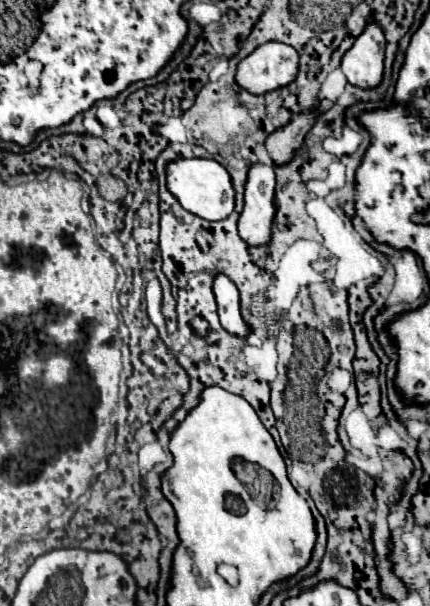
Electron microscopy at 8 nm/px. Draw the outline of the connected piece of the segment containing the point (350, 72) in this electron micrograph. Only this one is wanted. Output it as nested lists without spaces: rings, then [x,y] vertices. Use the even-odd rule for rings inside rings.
[[[368,20],[352,48],[342,56],[340,70],[350,84],[374,88],[382,80],[384,70],[384,32],[376,20]]]

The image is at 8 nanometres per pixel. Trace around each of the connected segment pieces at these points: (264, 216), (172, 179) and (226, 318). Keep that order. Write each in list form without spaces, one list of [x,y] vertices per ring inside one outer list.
[[[256,162],[248,170],[244,184],[244,210],[238,218],[238,232],[248,244],[266,244],[274,218],[274,170],[268,164]]]
[[[180,158],[166,164],[166,186],[184,210],[204,220],[224,220],[234,210],[234,188],[222,164],[210,158]]]
[[[216,274],[214,284],[212,284],[216,304],[218,304],[218,316],[222,326],[238,336],[244,338],[248,334],[248,326],[240,316],[240,298],[238,298],[238,288],[226,274]]]

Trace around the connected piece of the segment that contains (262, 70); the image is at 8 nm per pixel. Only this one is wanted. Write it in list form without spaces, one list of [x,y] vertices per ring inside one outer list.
[[[282,42],[260,44],[236,68],[236,84],[250,94],[264,94],[290,84],[298,72],[298,52]]]

